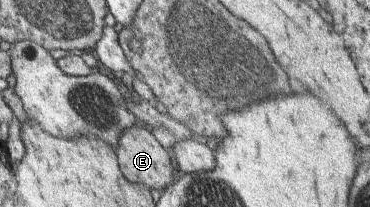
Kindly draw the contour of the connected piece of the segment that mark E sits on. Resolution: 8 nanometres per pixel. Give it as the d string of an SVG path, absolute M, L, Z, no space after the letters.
M139 123L133 126L133 128L125 130L119 136L119 142L117 142L117 148L115 150L118 166L128 182L145 184L151 190L164 191L178 177L173 164L171 164L171 158L167 150L157 142L151 129L146 125Z

